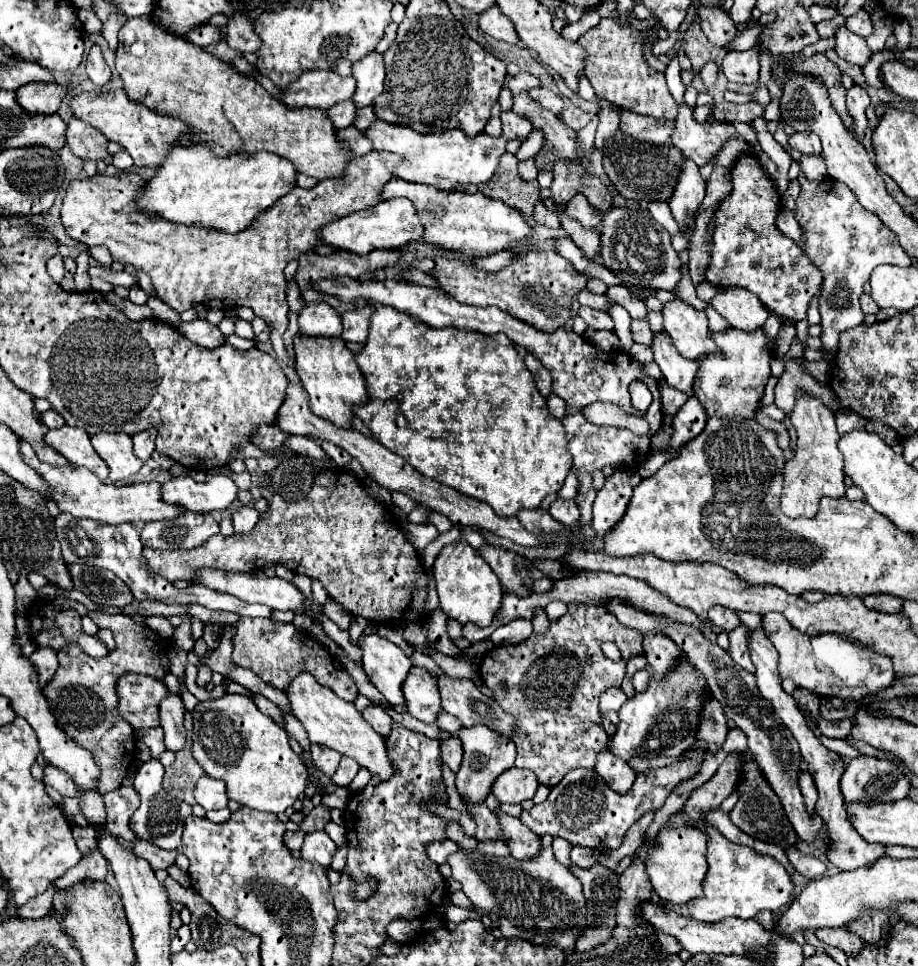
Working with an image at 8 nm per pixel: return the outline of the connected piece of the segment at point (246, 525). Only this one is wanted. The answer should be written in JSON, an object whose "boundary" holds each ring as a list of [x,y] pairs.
{"boundary":[[[242,505],[238,507],[238,511],[232,515],[232,523],[234,523],[234,533],[250,533],[258,521],[258,511],[254,507]]]}

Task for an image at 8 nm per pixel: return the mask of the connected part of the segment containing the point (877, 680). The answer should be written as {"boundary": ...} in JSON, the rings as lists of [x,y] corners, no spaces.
{"boundary":[[[768,613],[762,617],[766,637],[778,651],[780,657],[780,677],[792,679],[798,687],[816,693],[818,697],[840,697],[840,699],[862,699],[868,693],[890,687],[894,679],[892,661],[872,649],[862,647],[840,635],[818,635],[810,637],[792,629],[780,613]]]}

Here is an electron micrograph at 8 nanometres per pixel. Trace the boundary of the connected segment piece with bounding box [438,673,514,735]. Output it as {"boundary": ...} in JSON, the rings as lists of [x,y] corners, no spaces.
{"boundary":[[[438,675],[438,689],[442,697],[442,709],[462,721],[464,727],[484,723],[490,729],[510,735],[514,729],[514,717],[500,709],[500,705],[480,693],[470,679],[452,679]]]}

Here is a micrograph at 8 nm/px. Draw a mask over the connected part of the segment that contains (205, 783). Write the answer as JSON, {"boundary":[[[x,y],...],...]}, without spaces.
{"boundary":[[[206,775],[198,779],[198,783],[194,787],[194,797],[206,811],[208,809],[222,809],[228,803],[224,781],[212,779],[212,777],[206,777]]]}

